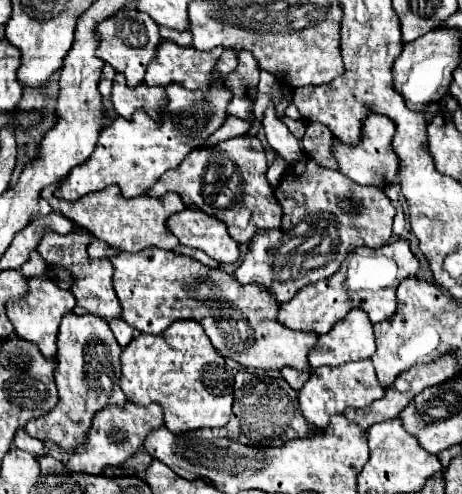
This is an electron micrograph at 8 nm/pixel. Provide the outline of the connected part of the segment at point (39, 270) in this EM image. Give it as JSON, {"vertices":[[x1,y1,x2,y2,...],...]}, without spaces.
{"vertices":[[34,250,34,252,30,252,30,260,26,260,26,264,22,266,22,274,26,276,26,278,30,278,30,276,44,276,46,274,46,268,48,268,48,264,42,260,42,256]]}

